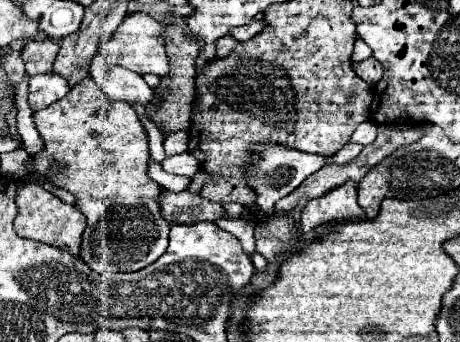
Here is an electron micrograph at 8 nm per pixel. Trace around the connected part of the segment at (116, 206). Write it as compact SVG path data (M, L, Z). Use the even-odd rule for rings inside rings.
M88 75L82 79L82 83L68 91L68 95L50 107L34 113L36 129L40 131L46 147L40 151L40 155L30 157L30 173L36 177L50 179L56 187L62 187L70 191L76 197L78 209L86 215L88 225L82 237L82 261L88 263L98 273L108 271L138 271L154 263L160 255L166 253L168 247L168 221L160 215L158 195L160 187L146 175L148 171L148 137L146 131L132 109L132 105L124 101L112 101L108 95L104 95L104 89L98 87L98 83ZM52 163L60 163L62 171L52 175L48 169ZM112 243L118 247L134 245L134 249L126 251L126 255L116 255Z

